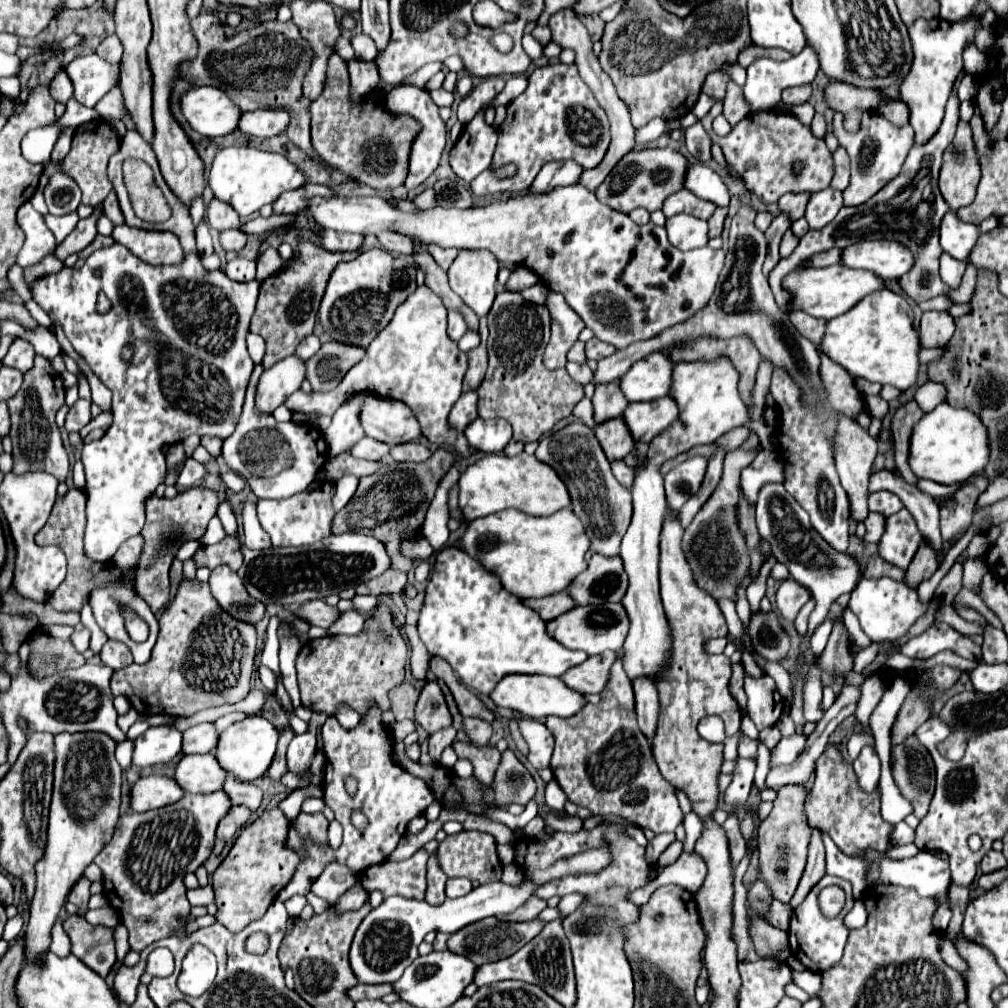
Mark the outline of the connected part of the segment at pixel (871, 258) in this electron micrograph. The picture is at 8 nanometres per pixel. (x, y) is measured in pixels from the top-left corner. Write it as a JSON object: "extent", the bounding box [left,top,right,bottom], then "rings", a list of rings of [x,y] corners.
{"extent":[842,239,914,279],"rings":[[[866,239],[846,247],[842,263],[852,269],[868,269],[882,279],[898,279],[914,265],[914,253],[898,241]]]}

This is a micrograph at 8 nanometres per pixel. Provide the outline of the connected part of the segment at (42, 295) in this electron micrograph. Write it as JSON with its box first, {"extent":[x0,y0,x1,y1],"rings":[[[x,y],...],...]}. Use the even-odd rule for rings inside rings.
{"extent":[30,131,258,563],"rings":[[[126,131],[120,151],[112,155],[108,163],[108,177],[114,185],[114,191],[118,195],[118,203],[124,215],[126,225],[144,229],[144,221],[138,219],[130,207],[128,193],[122,183],[122,161],[124,159],[144,159],[152,171],[154,181],[162,189],[164,197],[168,199],[168,205],[172,207],[172,217],[164,223],[150,225],[158,231],[172,231],[180,237],[186,259],[178,267],[152,267],[132,253],[120,243],[114,243],[110,247],[96,249],[86,263],[80,269],[74,267],[62,267],[62,271],[40,277],[30,285],[32,299],[46,311],[50,311],[56,325],[62,327],[66,339],[72,343],[72,347],[86,359],[94,375],[112,391],[112,425],[104,433],[100,441],[86,443],[82,449],[82,463],[86,469],[86,487],[88,487],[88,503],[86,503],[86,533],[84,533],[84,553],[96,563],[106,563],[112,559],[116,549],[130,537],[138,535],[144,525],[146,517],[146,501],[152,497],[156,487],[164,483],[166,479],[166,467],[164,467],[164,447],[176,445],[184,441],[188,435],[210,435],[218,439],[226,439],[230,433],[234,433],[238,417],[242,415],[244,405],[244,393],[248,379],[252,375],[254,363],[246,351],[246,335],[250,329],[250,319],[256,307],[258,299],[258,281],[250,283],[238,283],[228,279],[222,271],[206,271],[194,239],[194,223],[188,213],[188,207],[170,193],[170,187],[160,175],[156,155],[152,147],[134,131]],[[94,269],[102,269],[102,277],[94,277]],[[98,291],[104,291],[106,297],[112,301],[112,309],[108,313],[96,311],[96,297]],[[134,343],[134,355],[130,361],[122,357],[122,351],[126,345]]]}

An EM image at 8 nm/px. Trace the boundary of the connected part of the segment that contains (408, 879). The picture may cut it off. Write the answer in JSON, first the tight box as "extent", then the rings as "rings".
{"extent":[362,849,428,901],"rings":[[[420,849],[410,859],[386,861],[362,875],[362,887],[368,893],[380,891],[382,897],[408,897],[424,901],[426,895],[426,861],[428,851]]]}

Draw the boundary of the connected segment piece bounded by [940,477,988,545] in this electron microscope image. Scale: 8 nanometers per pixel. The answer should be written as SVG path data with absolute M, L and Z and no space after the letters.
M972 477L956 495L946 497L946 505L940 509L942 539L956 545L972 525L972 511L978 495L988 487L984 477Z

